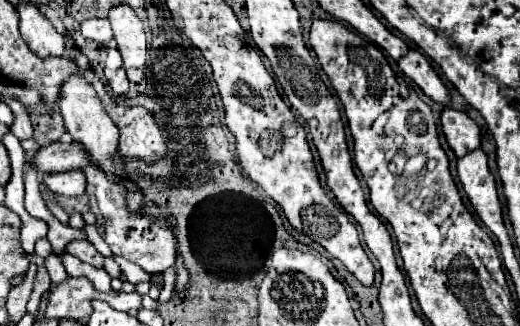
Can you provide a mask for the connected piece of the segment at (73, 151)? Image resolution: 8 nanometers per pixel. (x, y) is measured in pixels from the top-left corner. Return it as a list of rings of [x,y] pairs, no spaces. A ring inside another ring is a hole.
[[[72,141],[70,145],[50,143],[48,147],[42,147],[36,155],[32,155],[32,163],[38,167],[40,173],[58,173],[94,165],[90,155],[86,155],[86,151],[82,151],[82,145],[76,141]]]

